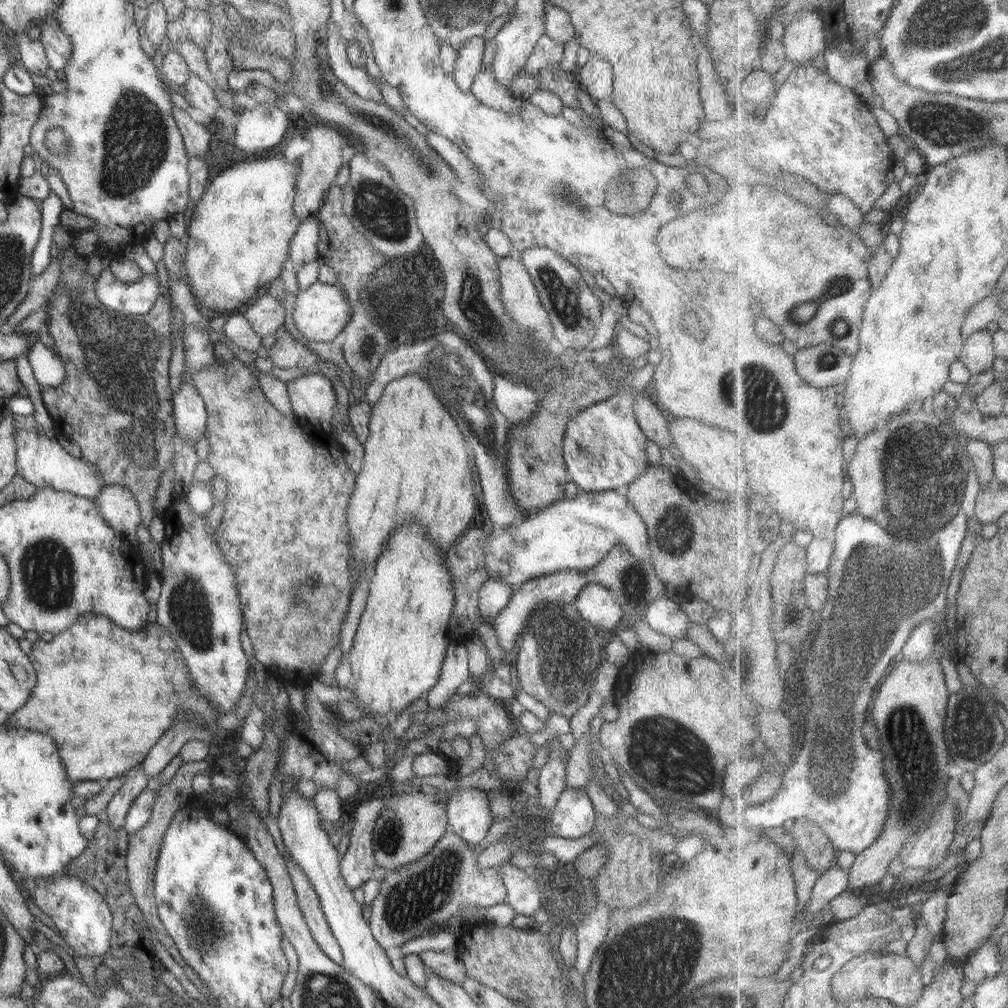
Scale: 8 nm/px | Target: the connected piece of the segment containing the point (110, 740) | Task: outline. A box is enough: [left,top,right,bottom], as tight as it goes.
[2,612,222,783]

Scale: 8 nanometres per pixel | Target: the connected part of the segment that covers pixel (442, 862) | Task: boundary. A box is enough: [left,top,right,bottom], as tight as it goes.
[370,829,508,950]

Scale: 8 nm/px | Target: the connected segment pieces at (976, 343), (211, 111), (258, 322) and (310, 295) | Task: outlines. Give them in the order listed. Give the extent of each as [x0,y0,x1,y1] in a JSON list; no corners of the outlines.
[[962,329,997,375],[183,71,222,127],[242,293,286,337],[292,281,352,342]]

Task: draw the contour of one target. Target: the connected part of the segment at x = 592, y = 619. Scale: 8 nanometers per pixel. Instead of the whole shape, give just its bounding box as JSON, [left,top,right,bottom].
[573,582,626,635]

